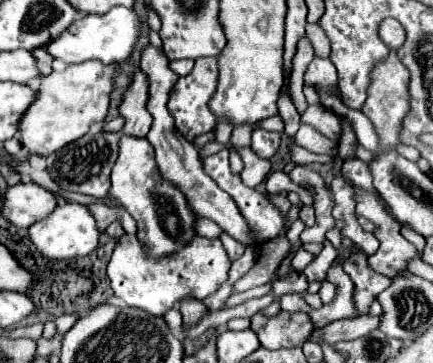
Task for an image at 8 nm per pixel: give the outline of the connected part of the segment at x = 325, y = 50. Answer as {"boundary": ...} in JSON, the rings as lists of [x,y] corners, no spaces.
{"boundary":[[[307,24],[307,32],[305,32],[305,36],[309,38],[315,56],[319,56],[319,58],[329,58],[329,52],[331,52],[329,38],[325,36],[325,32],[321,30],[319,24]]]}

